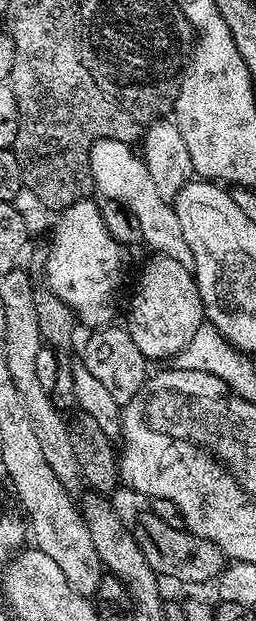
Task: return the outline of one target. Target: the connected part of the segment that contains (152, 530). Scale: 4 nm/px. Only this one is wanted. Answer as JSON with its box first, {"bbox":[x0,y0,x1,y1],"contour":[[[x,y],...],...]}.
{"bbox":[133,512,225,582],"contour":[[[144,512],[133,522],[135,539],[145,552],[145,560],[154,568],[156,574],[164,579],[176,578],[179,582],[207,582],[210,578],[218,579],[223,573],[225,556],[213,540],[205,540],[182,525],[167,522],[161,516]]]}

